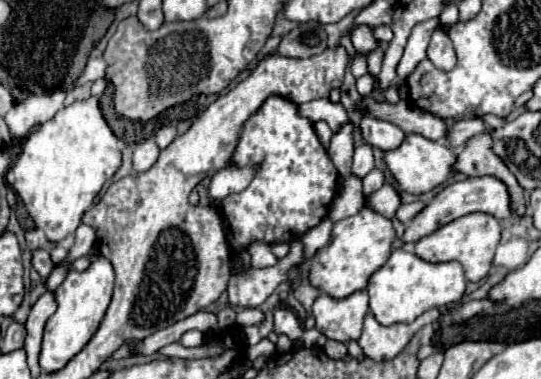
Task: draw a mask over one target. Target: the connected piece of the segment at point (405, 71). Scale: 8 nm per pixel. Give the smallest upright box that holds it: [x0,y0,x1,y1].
[398,20,438,80]

